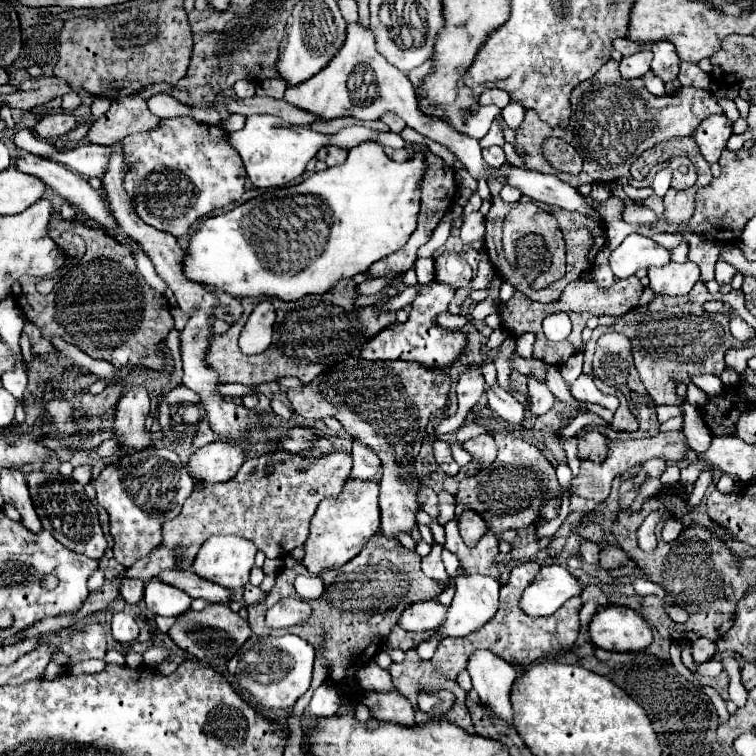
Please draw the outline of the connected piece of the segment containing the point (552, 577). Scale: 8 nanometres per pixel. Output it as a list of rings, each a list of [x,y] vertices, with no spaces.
[[[545,565],[521,595],[521,609],[531,617],[553,615],[565,601],[581,593],[581,585],[559,565]]]

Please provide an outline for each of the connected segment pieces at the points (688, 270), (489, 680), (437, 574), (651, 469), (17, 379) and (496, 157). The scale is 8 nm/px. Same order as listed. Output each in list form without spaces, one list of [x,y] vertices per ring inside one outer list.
[[[667,263],[663,267],[649,267],[651,289],[659,295],[687,295],[693,285],[699,281],[699,267],[697,263]]]
[[[479,649],[467,661],[467,671],[473,681],[473,689],[479,693],[481,701],[487,703],[493,713],[513,725],[511,711],[511,687],[517,677],[517,669],[509,665],[505,659],[495,655],[493,651]]]
[[[433,541],[431,553],[427,557],[423,557],[423,573],[431,579],[447,579],[447,573],[445,573],[443,561],[441,561],[441,551],[443,551],[443,545]]]
[[[649,459],[643,463],[643,469],[645,469],[647,477],[661,477],[663,471],[667,469],[667,461],[665,459]]]
[[[21,359],[17,361],[17,367],[13,371],[7,371],[3,377],[3,387],[17,399],[17,411],[15,411],[15,419],[19,423],[23,423],[25,413],[23,413],[23,393],[27,387],[27,373],[25,373],[25,363],[21,363]]]
[[[483,149],[483,161],[485,161],[485,167],[489,169],[499,169],[507,163],[507,157],[503,153],[503,149]]]

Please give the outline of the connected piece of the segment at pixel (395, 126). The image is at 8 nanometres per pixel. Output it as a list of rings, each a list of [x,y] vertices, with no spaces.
[[[385,113],[385,115],[381,115],[381,121],[387,123],[393,133],[401,133],[401,131],[407,127],[405,121],[403,121],[399,115],[395,115],[395,113]]]

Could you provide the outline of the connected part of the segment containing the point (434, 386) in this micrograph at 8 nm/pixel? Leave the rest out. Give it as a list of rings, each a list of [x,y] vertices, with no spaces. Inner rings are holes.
[[[345,359],[333,369],[325,371],[325,377],[311,381],[307,387],[287,389],[291,409],[303,417],[323,419],[335,417],[345,431],[369,445],[383,463],[383,477],[379,481],[381,495],[381,531],[385,535],[397,535],[399,531],[411,531],[417,525],[415,513],[419,509],[417,491],[421,479],[415,473],[417,455],[425,437],[429,415],[445,407],[451,379],[447,371],[425,367],[413,361],[365,361]],[[341,369],[341,383],[339,383]]]

